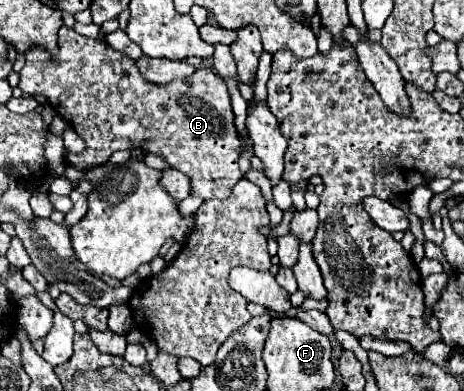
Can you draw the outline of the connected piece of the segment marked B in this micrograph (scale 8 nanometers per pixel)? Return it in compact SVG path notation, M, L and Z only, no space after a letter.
M65 25L59 29L59 53L55 59L39 45L29 47L25 59L25 67L19 71L19 89L29 95L45 95L57 115L69 121L71 127L75 125L75 133L85 141L83 153L71 153L65 149L63 157L67 165L75 169L87 169L105 163L107 157L111 157L115 151L139 147L145 153L163 155L173 169L189 175L193 187L191 195L201 197L205 201L229 197L235 183L239 183L239 179L243 177L237 163L241 155L241 141L235 129L235 115L231 109L229 91L223 77L215 75L211 69L197 69L191 77L175 79L173 83L159 87L155 83L147 83L143 75L139 75L135 61L129 55L115 51L105 41L103 33L97 39L87 39Z

